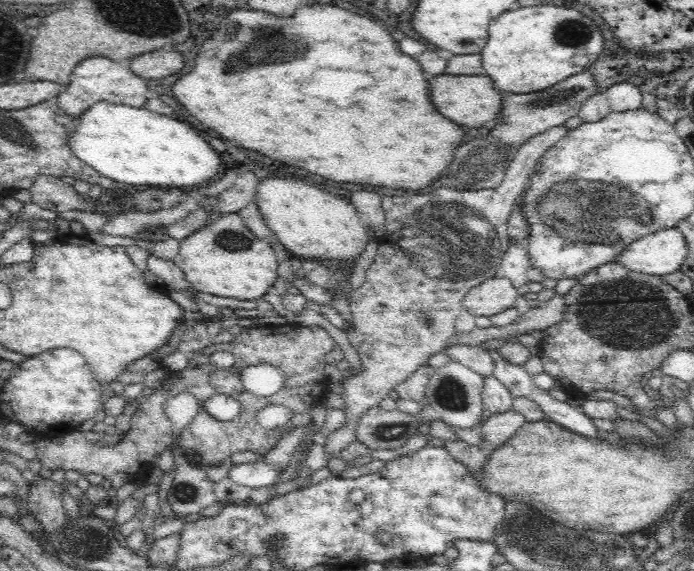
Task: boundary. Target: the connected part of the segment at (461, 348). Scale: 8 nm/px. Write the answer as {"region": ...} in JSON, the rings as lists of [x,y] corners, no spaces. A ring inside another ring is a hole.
{"region":[[[446,344],[441,350],[450,357],[450,360],[470,367],[470,369],[483,377],[493,374],[494,361],[480,345],[467,346],[456,344],[450,346]]]}

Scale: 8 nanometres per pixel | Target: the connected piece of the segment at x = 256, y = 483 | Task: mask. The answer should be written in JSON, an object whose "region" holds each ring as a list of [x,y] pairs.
{"region":[[[262,459],[254,462],[232,464],[227,478],[234,483],[248,486],[250,489],[270,487],[280,475],[278,469],[265,463]]]}

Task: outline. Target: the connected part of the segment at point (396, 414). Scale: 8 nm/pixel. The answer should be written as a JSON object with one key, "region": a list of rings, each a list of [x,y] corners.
{"region":[[[376,405],[361,416],[355,438],[372,450],[394,450],[402,448],[412,436],[416,436],[418,426],[420,421],[414,414],[397,408],[385,410]]]}

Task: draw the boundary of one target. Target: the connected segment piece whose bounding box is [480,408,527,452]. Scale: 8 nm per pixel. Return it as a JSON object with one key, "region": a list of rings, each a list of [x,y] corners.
{"region":[[[513,408],[486,417],[480,428],[483,438],[481,448],[488,452],[497,449],[501,444],[508,442],[516,434],[516,431],[526,423],[525,416]]]}

